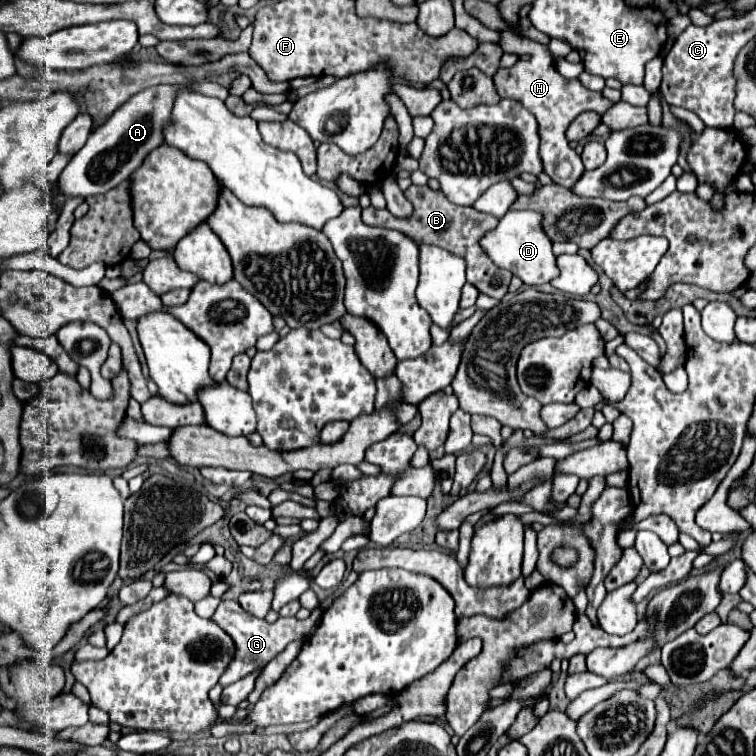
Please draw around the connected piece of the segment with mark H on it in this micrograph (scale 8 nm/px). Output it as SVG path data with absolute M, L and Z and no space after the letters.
M514 33L502 35L502 45L504 45L506 53L518 53L518 55L530 53L530 61L522 61L520 59L514 67L500 69L494 75L496 91L498 91L500 97L508 97L508 99L520 101L530 113L534 113L534 117L538 119L538 127L540 127L542 171L556 185L572 189L576 185L578 177L582 177L584 165L582 165L580 155L570 147L570 143L566 139L566 129L574 121L574 117L578 117L580 113L584 113L584 111L596 111L596 113L602 115L614 103L608 101L608 99L604 99L600 93L582 87L578 79L564 79L556 71L556 63L552 61L546 45L540 45L540 43L530 41L530 39L516 37Z

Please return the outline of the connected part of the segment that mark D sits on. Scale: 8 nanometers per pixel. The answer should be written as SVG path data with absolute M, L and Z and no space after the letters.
M508 211L500 219L498 227L480 239L480 245L498 267L520 277L522 283L530 287L550 283L558 275L556 257L552 253L552 241L542 231L540 221L542 217L536 211Z

